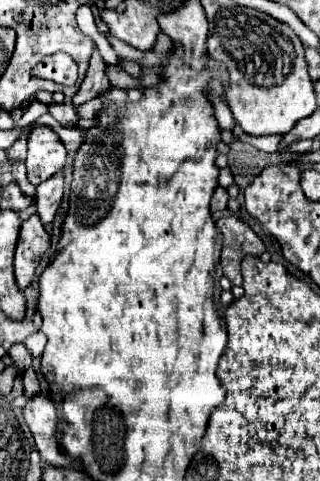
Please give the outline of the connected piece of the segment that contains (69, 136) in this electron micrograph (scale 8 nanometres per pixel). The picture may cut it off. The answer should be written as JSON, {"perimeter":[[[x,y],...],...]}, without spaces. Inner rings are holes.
{"perimeter":[[[46,113],[33,122],[36,125],[46,125],[53,129],[60,137],[68,151],[77,151],[78,147],[86,140],[85,129],[65,128],[61,126],[49,113]]]}

